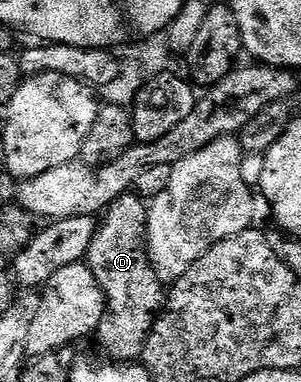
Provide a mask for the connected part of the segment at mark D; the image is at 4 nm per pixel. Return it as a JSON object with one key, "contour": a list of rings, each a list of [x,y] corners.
{"contour":[[[127,193],[112,201],[112,205],[106,208],[97,224],[85,258],[92,273],[96,273],[96,281],[100,281],[100,289],[106,292],[106,312],[98,326],[96,339],[102,342],[103,349],[110,354],[109,358],[119,363],[141,360],[152,325],[164,306],[164,284],[150,260],[150,248],[146,246],[147,210],[147,200],[137,193]]]}

